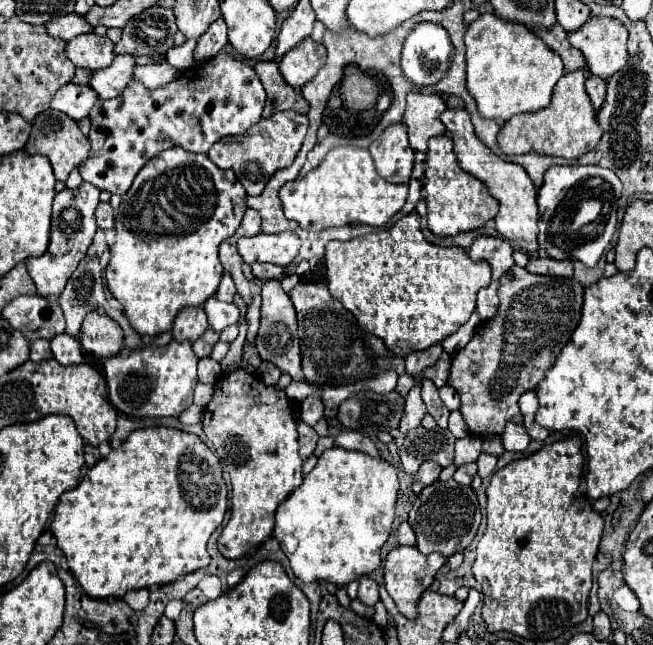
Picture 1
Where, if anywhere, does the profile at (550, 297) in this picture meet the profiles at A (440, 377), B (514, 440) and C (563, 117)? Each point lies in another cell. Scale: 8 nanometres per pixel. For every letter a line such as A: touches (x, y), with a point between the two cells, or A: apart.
A: touches (450, 368)
B: touches (510, 422)
C: apart

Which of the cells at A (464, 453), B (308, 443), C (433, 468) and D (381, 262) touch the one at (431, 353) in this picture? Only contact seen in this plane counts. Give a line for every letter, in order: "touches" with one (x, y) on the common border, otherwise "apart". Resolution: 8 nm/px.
A: apart
B: apart
C: apart
D: touches (421, 350)

